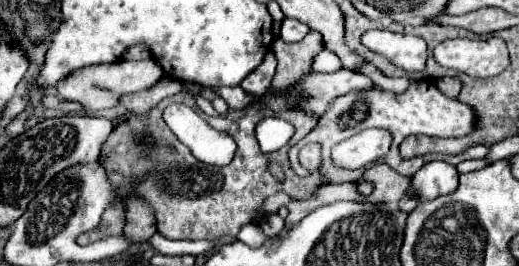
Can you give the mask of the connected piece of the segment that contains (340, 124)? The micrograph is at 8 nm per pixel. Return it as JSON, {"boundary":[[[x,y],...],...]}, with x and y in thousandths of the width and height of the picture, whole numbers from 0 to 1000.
{"boundary":[[[794,305],[786,342],[775,357],[763,357],[755,342],[740,342],[736,327],[717,327],[713,342],[682,342],[674,357],[659,357],[651,372],[644,372],[644,387],[636,387],[632,417],[613,447],[613,470],[582,523],[582,538],[570,538],[559,568],[555,568],[555,598],[559,598],[559,628],[566,635],[570,658],[590,665],[593,643],[586,628],[574,620],[574,568],[593,538],[593,530],[609,530],[620,545],[620,620],[617,620],[617,658],[632,680],[632,688],[682,688],[690,673],[697,673],[701,635],[647,635],[636,605],[636,560],[655,538],[659,523],[705,485],[705,477],[732,477],[732,485],[748,485],[759,515],[751,575],[732,605],[732,613],[748,613],[755,635],[763,635],[775,658],[794,665],[813,620],[821,620],[825,605],[836,598],[852,598],[867,620],[882,620],[886,605],[898,598],[933,598],[940,560],[936,553],[921,553],[921,560],[902,560],[879,590],[867,583],[817,583],[817,590],[802,590],[802,598],[775,598],[767,575],[767,545],[786,515],[786,508],[829,508],[829,515],[894,515],[909,492],[913,477],[913,417],[886,387],[882,372],[867,372],[859,365],[836,320],[836,312],[821,312],[821,305]]]}

